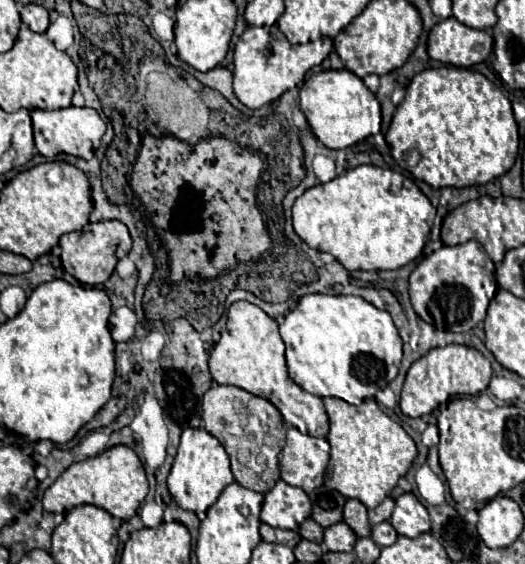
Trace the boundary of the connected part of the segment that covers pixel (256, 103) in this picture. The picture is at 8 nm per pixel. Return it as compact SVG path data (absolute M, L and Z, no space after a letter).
M273 24L273 26L263 26L263 28L255 28L255 26L249 26L241 36L239 36L239 42L235 44L235 70L233 70L233 90L235 90L235 96L247 106L247 108L261 108L273 100L277 100L283 92L295 88L299 82L303 82L305 74L313 68L313 66L319 66L327 56L329 52L333 50L333 40L331 38L321 38L321 40L315 40L315 42L307 42L307 44L291 44L285 34Z

